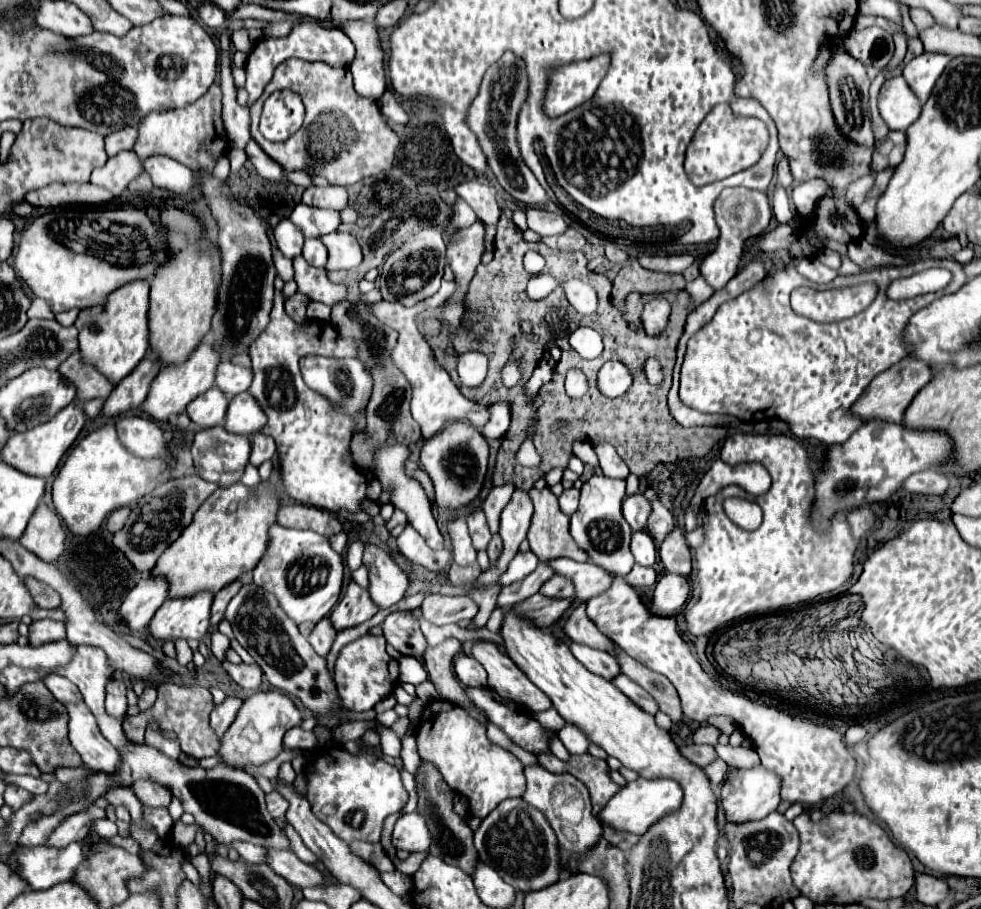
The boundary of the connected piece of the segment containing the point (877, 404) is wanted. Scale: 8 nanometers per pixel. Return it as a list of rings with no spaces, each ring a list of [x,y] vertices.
[[[902,358],[896,362],[896,366],[890,366],[882,374],[878,374],[868,388],[862,392],[862,396],[856,400],[856,406],[852,408],[852,414],[860,414],[862,422],[868,422],[868,418],[884,418],[884,422],[902,422],[904,410],[916,396],[916,392],[928,384],[932,378],[932,370],[926,362],[918,358]]]

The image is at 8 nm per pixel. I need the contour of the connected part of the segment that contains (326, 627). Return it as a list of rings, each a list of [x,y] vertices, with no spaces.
[[[324,618],[324,620],[320,620],[320,622],[314,626],[312,634],[308,636],[308,642],[312,644],[312,648],[314,648],[320,656],[326,656],[326,654],[330,652],[330,646],[332,646],[334,638],[336,638],[334,626],[332,626],[330,618]]]

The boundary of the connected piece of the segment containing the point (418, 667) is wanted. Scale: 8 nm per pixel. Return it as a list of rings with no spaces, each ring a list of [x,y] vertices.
[[[404,656],[400,660],[400,682],[410,682],[410,684],[418,686],[426,678],[428,678],[428,672],[424,670],[420,660],[416,660],[412,656]]]

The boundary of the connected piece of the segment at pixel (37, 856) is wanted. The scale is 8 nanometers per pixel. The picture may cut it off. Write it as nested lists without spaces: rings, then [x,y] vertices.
[[[78,842],[64,848],[18,848],[16,860],[20,862],[20,876],[32,890],[46,890],[54,884],[72,878],[76,866],[84,860],[84,850]]]

